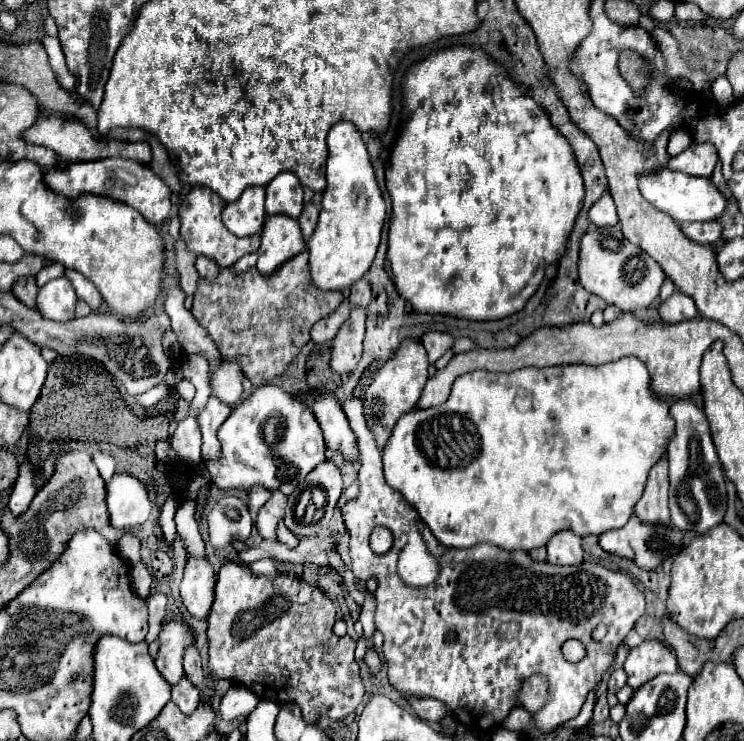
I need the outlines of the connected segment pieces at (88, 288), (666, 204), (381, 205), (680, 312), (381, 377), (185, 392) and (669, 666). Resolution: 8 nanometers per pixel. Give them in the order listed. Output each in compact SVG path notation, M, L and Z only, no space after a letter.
M67 269L67 271L65 271L65 277L73 283L77 297L79 297L79 299L83 299L85 303L89 303L89 305L93 307L93 311L97 311L97 309L99 309L99 305L103 303L103 299L101 299L101 295L99 295L99 291L93 287L93 283L91 283L91 281L87 281L81 273L71 271L71 269Z
M661 169L655 175L641 177L641 193L659 211L667 213L677 223L685 223L685 221L699 221L699 223L715 221L715 219L719 219L723 215L723 211L727 207L727 201L723 197L723 193L711 183L711 179L685 175L685 173L677 173L677 171L671 171L671 169Z
M335 123L327 135L327 149L327 187L323 191L317 227L307 239L309 275L313 287L319 291L343 291L361 279L373 263L385 221L385 201L377 187L361 133L353 123Z
M675 291L667 301L661 303L659 313L665 323L681 323L687 319L695 319L699 315L695 309L695 301L679 291Z
M421 341L401 343L401 347L395 351L395 355L389 361L385 361L385 365L375 373L371 385L365 389L363 415L367 419L367 427L369 427L375 443L379 447L383 447L385 441L389 439L397 419L415 407L427 377L429 377L429 361L427 361L427 353L425 353L425 347L421 345Z
M187 379L179 381L179 385L175 387L175 391L177 391L177 395L179 395L179 397L183 397L187 403L191 403L191 401L193 401L193 397L195 397L195 387L193 387L193 385L191 385L191 381L187 381Z
M643 641L629 651L625 661L627 685L633 689L639 689L661 673L675 673L677 669L675 653L661 641Z

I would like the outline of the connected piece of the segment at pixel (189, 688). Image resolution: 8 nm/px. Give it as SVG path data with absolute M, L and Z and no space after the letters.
M181 679L177 685L173 685L173 697L171 699L185 715L191 715L199 705L199 693L187 679Z

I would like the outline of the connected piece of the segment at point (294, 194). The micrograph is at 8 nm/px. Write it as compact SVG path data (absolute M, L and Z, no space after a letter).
M279 173L265 187L265 193L265 211L269 215L285 213L293 219L299 217L303 209L303 187L293 173Z

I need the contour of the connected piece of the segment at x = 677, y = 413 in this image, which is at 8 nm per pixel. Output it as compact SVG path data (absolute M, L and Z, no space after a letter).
M675 401L669 411L675 421L675 433L667 443L669 459L669 511L671 525L687 533L707 533L711 527L723 523L727 511L727 493L725 493L725 475L717 459L709 421L701 407L693 401Z

